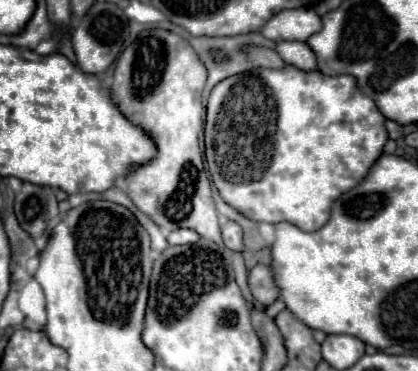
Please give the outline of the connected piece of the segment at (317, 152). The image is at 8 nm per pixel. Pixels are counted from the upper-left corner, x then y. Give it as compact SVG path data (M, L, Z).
M286 64L284 68L278 70L268 70L264 68L264 78L260 78L256 72L246 72L246 74L238 74L238 76L230 76L226 80L222 80L218 86L214 86L210 98L208 98L208 120L206 120L206 162L214 180L214 186L218 188L220 196L234 206L236 210L240 210L246 218L250 220L258 220L258 222L290 222L294 226L298 226L300 230L306 232L314 232L316 228L322 228L328 222L330 216L330 208L332 202L352 190L356 184L360 184L360 180L364 180L364 176L368 174L368 170L372 168L372 164L382 156L382 148L388 140L388 132L384 126L386 118L384 114L376 108L374 100L364 96L358 88L356 88L356 78L354 76L324 76L320 70L310 70L304 72L292 64Z

